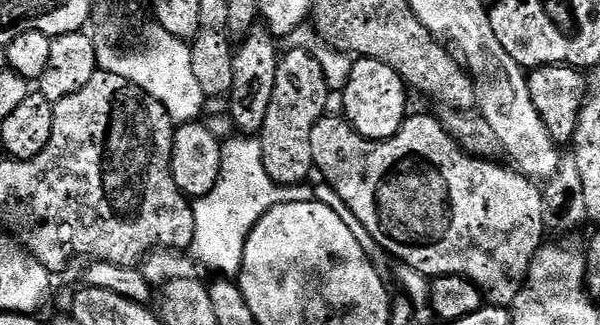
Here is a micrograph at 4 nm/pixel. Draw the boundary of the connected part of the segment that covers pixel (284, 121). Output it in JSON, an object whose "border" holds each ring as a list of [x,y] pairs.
{"border":[[[294,49],[279,58],[275,73],[275,87],[265,115],[263,127],[258,135],[263,152],[263,165],[271,178],[278,169],[313,170],[310,130],[325,114],[330,90],[324,77],[323,64],[302,50]]]}

